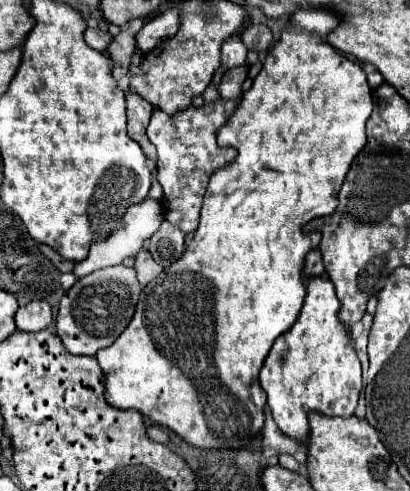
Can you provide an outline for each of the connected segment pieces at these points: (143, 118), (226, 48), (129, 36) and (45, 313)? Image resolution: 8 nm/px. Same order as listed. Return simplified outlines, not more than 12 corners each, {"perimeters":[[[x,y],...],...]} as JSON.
{"perimeters":[[[130,90],[126,92],[128,136],[144,148],[154,108]],[[234,34],[222,44],[222,70],[246,62],[246,46]],[[130,20],[114,36],[108,54],[112,74],[122,80],[136,52],[136,34],[144,20]],[[46,300],[20,306],[16,326],[22,332],[38,332],[52,324]]]}

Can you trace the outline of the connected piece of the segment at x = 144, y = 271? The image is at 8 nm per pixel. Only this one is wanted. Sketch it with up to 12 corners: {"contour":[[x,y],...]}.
{"contour":[[148,250],[136,254],[136,272],[142,286],[164,270]]}

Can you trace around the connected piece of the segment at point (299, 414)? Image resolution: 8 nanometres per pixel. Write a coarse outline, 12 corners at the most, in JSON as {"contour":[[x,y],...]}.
{"contour":[[306,280],[298,322],[260,370],[274,422],[308,440],[308,414],[348,418],[360,360],[334,284]]}

